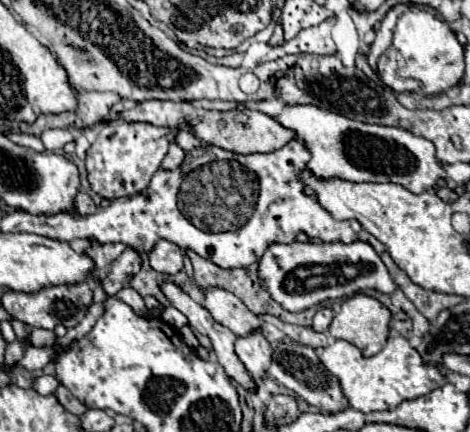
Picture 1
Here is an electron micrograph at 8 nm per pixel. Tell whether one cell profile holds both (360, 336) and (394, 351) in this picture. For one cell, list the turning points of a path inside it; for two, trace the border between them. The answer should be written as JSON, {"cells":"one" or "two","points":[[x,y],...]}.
{"cells":"two","points":[[332,340],[349,341],[362,352],[364,357],[372,357],[372,355],[379,353],[383,346],[386,346],[388,337],[393,332]]}

